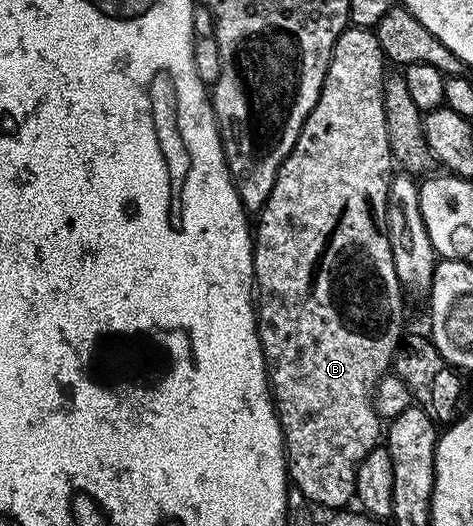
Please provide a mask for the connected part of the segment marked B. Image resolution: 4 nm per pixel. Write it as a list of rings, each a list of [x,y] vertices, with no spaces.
[[[347,26],[340,33],[336,45],[332,49],[332,57],[328,65],[328,73],[324,77],[324,85],[320,97],[316,101],[316,109],[304,121],[300,129],[300,137],[288,153],[288,157],[280,165],[276,173],[276,181],[272,193],[266,198],[266,206],[260,212],[262,220],[256,223],[254,237],[254,281],[256,284],[256,314],[260,320],[258,334],[262,337],[262,352],[266,355],[268,378],[274,401],[274,409],[278,413],[286,445],[288,460],[288,475],[293,486],[300,488],[306,494],[311,504],[330,509],[342,509],[349,499],[355,498],[354,486],[358,467],[368,457],[373,447],[379,446],[380,418],[374,408],[375,388],[378,380],[391,370],[394,354],[398,352],[403,342],[402,326],[406,323],[406,307],[402,304],[404,288],[397,279],[392,249],[389,247],[389,237],[380,222],[379,209],[386,207],[386,195],[392,178],[392,156],[388,129],[386,128],[386,110],[384,109],[384,85],[388,74],[388,60],[382,54],[378,38],[373,30],[364,27]]]

